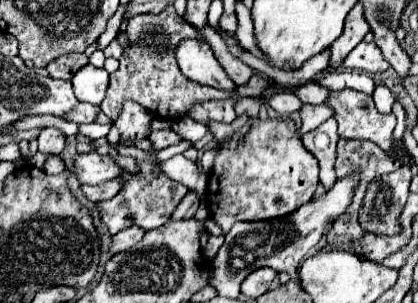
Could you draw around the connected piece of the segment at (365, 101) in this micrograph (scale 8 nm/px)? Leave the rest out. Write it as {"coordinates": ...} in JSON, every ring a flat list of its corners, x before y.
{"coordinates":[[353,89,333,91,327,99,327,105,335,109,341,137,373,141,387,155,397,151,397,141,393,141,395,115,381,115,373,105,371,95]]}

